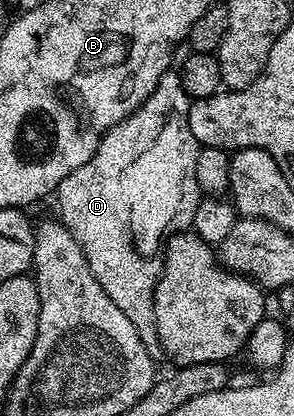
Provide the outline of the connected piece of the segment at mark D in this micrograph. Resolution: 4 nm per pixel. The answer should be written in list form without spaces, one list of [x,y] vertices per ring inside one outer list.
[[[169,72],[164,74],[160,77],[158,88],[154,88],[152,95],[130,117],[105,132],[104,139],[98,144],[94,156],[90,156],[90,160],[86,160],[86,164],[82,164],[82,168],[74,168],[74,172],[70,172],[70,176],[66,176],[66,180],[62,180],[60,187],[54,191],[56,206],[60,209],[59,221],[63,222],[65,228],[72,233],[74,240],[78,240],[78,244],[86,256],[86,264],[90,264],[90,272],[94,272],[98,284],[102,284],[102,292],[106,292],[106,296],[110,296],[110,300],[114,300],[114,304],[118,304],[118,308],[125,314],[126,320],[130,320],[130,324],[134,324],[146,352],[154,360],[159,359],[162,354],[160,338],[156,334],[156,321],[154,320],[154,292],[164,267],[164,251],[160,248],[160,234],[164,234],[164,226],[168,226],[168,218],[180,218],[180,222],[186,222],[191,227],[194,212],[202,197],[200,185],[196,179],[196,161],[202,147],[200,143],[194,140],[194,132],[190,132],[190,124],[188,123],[189,101],[188,93],[185,92],[180,83],[179,73]]]

